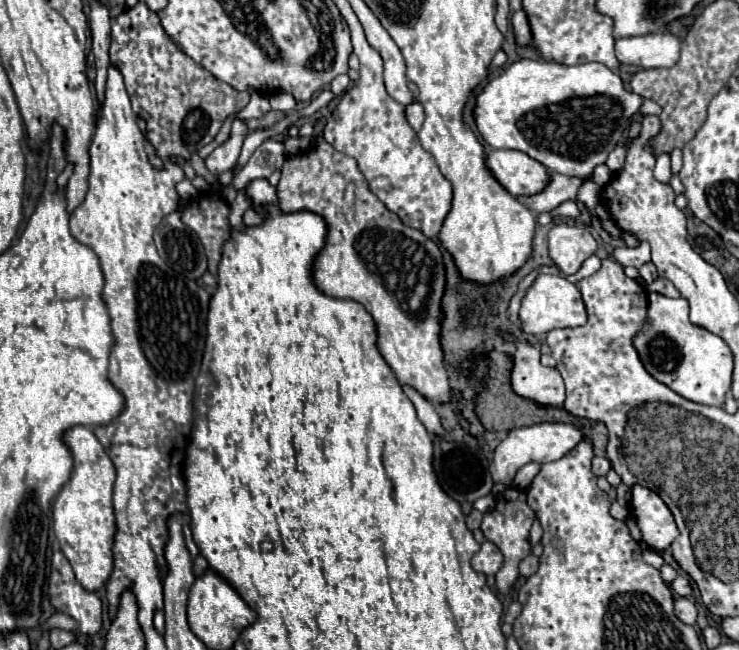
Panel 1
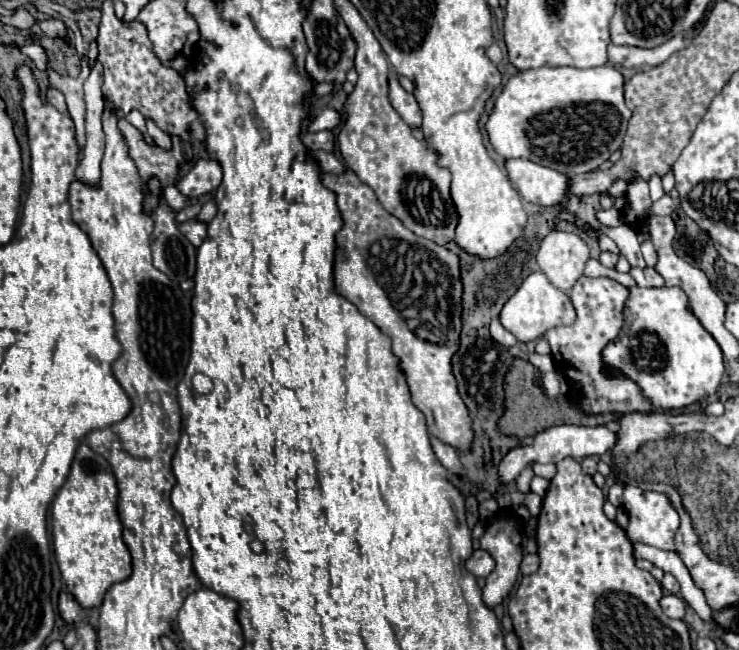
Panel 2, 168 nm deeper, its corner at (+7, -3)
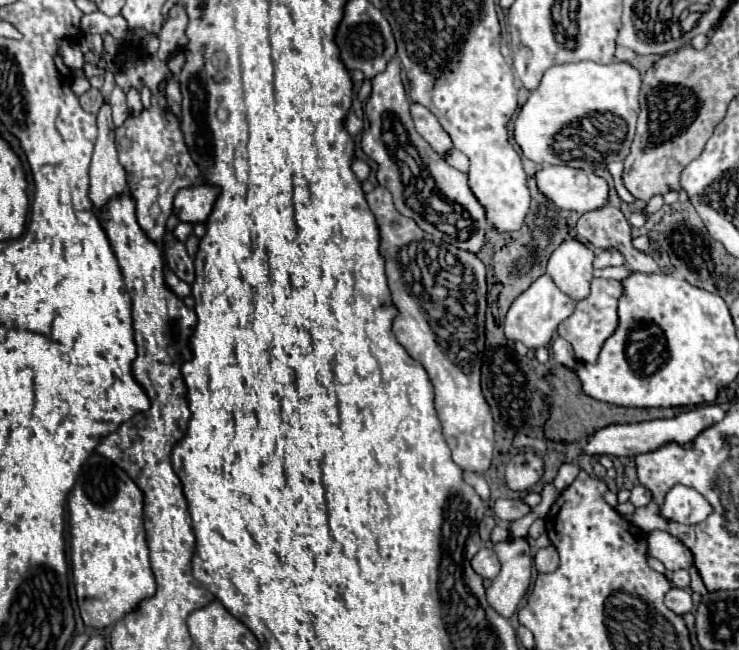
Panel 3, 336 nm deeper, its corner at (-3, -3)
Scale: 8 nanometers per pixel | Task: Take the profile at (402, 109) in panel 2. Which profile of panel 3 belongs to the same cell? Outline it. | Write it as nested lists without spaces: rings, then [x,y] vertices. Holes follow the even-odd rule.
[[[412,104],[410,112],[412,112],[416,132],[434,148],[434,152],[440,158],[446,160],[450,150],[452,150],[452,142],[450,142],[450,136],[446,134],[446,130],[440,126],[438,118],[420,104]]]

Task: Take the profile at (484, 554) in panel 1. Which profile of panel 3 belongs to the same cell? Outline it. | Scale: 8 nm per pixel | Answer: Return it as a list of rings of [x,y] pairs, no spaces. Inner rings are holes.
[[[482,548],[474,558],[472,558],[472,568],[478,576],[482,576],[484,580],[492,580],[498,570],[500,570],[500,562],[498,556],[492,548]]]

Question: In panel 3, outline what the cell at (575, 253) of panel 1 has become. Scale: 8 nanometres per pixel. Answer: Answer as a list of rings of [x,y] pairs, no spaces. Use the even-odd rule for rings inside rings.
[[[578,240],[562,242],[548,260],[548,276],[554,284],[574,300],[590,294],[594,252]]]

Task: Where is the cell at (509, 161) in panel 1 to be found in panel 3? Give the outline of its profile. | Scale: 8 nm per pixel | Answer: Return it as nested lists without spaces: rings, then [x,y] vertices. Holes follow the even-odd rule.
[[[546,166],[536,174],[536,182],[540,192],[552,200],[562,210],[574,210],[578,214],[598,210],[608,202],[608,182],[600,176],[596,176],[592,170],[576,170],[568,166]]]

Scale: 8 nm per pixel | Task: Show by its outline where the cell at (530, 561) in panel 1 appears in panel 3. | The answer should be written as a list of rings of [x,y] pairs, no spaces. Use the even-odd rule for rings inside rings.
[[[546,546],[546,548],[540,548],[538,554],[534,556],[534,562],[536,562],[536,570],[538,572],[554,572],[558,568],[558,550],[554,550],[554,546]]]

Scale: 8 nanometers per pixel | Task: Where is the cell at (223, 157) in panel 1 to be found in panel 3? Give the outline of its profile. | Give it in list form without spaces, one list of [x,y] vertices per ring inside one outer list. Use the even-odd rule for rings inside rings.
[[[196,186],[196,188],[184,188],[174,198],[174,214],[180,222],[190,224],[202,224],[206,222],[214,202],[218,196],[218,188],[212,186]]]

